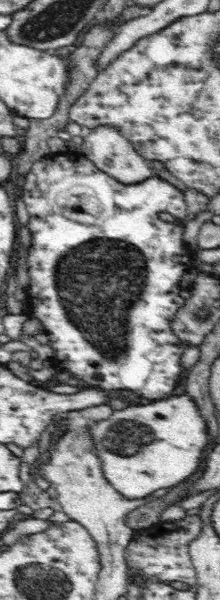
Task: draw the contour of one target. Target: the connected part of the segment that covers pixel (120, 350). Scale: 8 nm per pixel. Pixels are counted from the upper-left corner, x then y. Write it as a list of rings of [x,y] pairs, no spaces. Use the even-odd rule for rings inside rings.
[[[66,153],[60,155],[48,154],[40,161],[32,163],[32,169],[25,175],[25,183],[23,184],[24,203],[28,210],[30,223],[30,233],[32,233],[32,243],[27,250],[28,260],[28,274],[30,274],[30,288],[27,291],[27,301],[24,303],[24,313],[28,317],[36,318],[42,322],[44,333],[46,333],[48,344],[54,349],[54,357],[50,359],[52,365],[58,370],[70,371],[74,376],[74,380],[85,387],[100,388],[102,390],[110,389],[128,389],[132,393],[144,399],[162,400],[170,397],[172,390],[180,382],[180,374],[184,367],[180,365],[180,358],[187,345],[174,335],[172,328],[173,317],[176,315],[178,309],[185,304],[185,299],[179,296],[182,291],[180,287],[180,280],[182,275],[193,267],[194,255],[193,250],[190,249],[184,241],[183,233],[184,227],[178,226],[178,224],[172,224],[168,221],[164,221],[160,218],[158,213],[166,211],[174,217],[177,217],[185,223],[188,221],[188,207],[184,199],[184,194],[176,186],[166,182],[164,178],[158,176],[152,176],[137,184],[122,184],[120,181],[115,180],[112,176],[100,171],[94,162],[86,158],[83,154],[79,153]],[[72,197],[84,197],[84,201],[80,199],[80,205],[82,209],[86,209],[84,213],[90,213],[90,211],[98,211],[96,207],[90,207],[90,201],[86,201],[86,197],[96,197],[96,199],[106,199],[106,201],[96,201],[102,205],[102,211],[100,211],[100,217],[96,217],[92,225],[86,225],[86,223],[80,223],[76,217],[76,211],[72,211]],[[94,373],[100,373],[102,379],[94,379]]]

